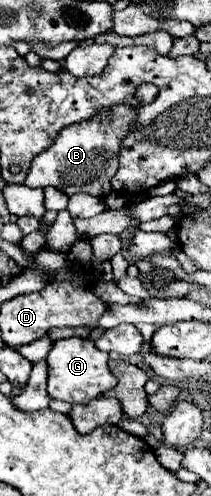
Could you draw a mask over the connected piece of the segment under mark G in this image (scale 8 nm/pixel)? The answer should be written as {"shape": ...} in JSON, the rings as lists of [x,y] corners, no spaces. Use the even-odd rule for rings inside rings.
{"shape":[[[62,338],[56,340],[48,358],[48,394],[52,398],[70,402],[70,404],[86,404],[92,398],[102,396],[112,390],[118,380],[112,376],[108,368],[108,354],[98,350],[92,340],[86,338]]]}

